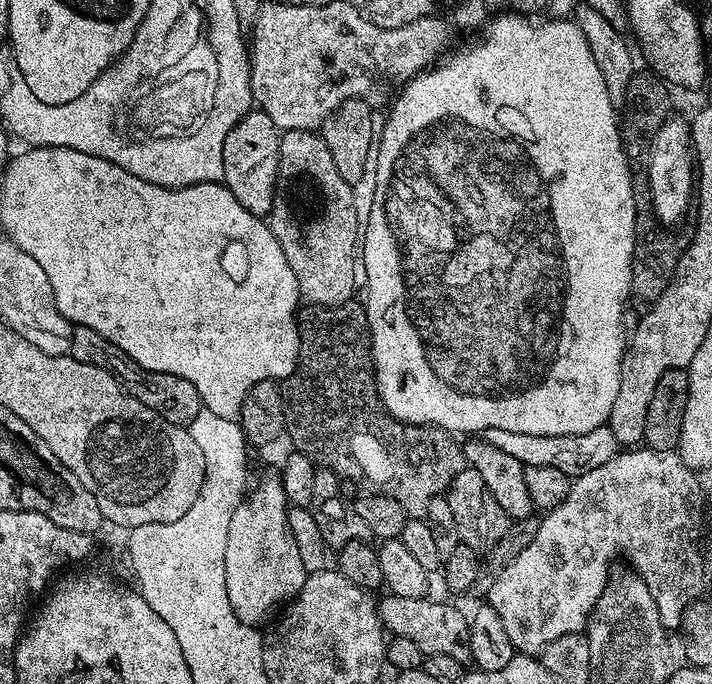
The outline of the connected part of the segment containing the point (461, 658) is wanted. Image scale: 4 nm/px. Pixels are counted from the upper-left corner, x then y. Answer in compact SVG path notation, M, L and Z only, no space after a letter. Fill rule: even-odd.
M384 594L384 597L379 597L378 600L380 621L392 636L412 639L425 657L430 654L450 654L450 658L458 658L458 662L468 666L472 664L472 650L468 637L470 620L454 605L452 602L443 604L427 598L398 598L391 594Z

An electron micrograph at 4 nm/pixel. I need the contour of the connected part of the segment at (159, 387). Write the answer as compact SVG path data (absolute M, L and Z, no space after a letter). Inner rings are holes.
M78 324L73 327L70 350L67 355L72 356L78 362L86 362L86 366L98 366L106 370L118 383L123 384L124 391L138 398L142 406L150 406L150 410L166 418L166 422L177 426L188 426L194 418L198 418L202 405L198 390L191 382L186 382L186 378L178 378L178 374L166 374L138 366L138 362L134 362L130 354L118 350L114 342L102 338L102 334L98 334L98 330L90 330L90 326Z

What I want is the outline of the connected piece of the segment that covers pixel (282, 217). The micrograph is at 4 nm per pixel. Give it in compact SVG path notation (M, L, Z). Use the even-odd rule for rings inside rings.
M294 130L284 132L280 137L280 161L276 175L276 197L272 210L266 217L266 223L272 229L290 270L298 282L301 297L309 304L338 306L347 304L353 299L352 292L357 291L354 282L354 262L358 258L358 249L362 244L362 227L359 224L357 211L354 208L353 185L345 182L342 174L334 166L334 157L330 146L326 146L319 131Z

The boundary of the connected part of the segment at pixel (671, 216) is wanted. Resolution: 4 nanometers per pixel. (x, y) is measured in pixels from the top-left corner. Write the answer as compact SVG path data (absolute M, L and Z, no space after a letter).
M676 114L669 115L664 125L654 134L650 158L646 169L648 192L652 195L652 208L664 224L676 224L688 212L688 203L694 200L694 153L692 151L692 125Z

